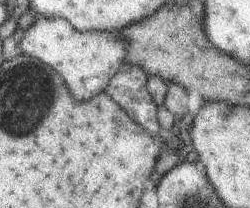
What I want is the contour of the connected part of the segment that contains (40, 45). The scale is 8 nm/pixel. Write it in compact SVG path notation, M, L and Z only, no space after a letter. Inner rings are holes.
M36 16L34 23L23 33L21 43L19 43L19 52L33 56L51 66L65 80L71 97L75 101L87 101L93 99L95 95L105 92L105 88L111 83L111 79L115 77L115 73L123 67L125 57L127 57L127 39L115 31L77 31L65 19L59 17L41 17Z

